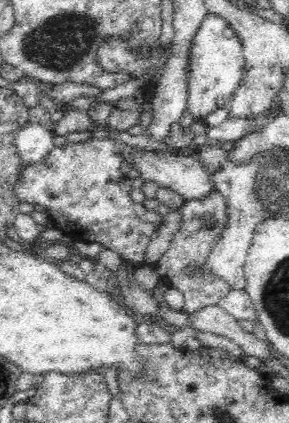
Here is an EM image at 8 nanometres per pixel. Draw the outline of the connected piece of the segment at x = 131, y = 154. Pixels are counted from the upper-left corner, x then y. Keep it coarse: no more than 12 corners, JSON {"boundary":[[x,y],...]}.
{"boundary":[[122,144],[144,180],[204,200],[216,189],[197,156]]}

